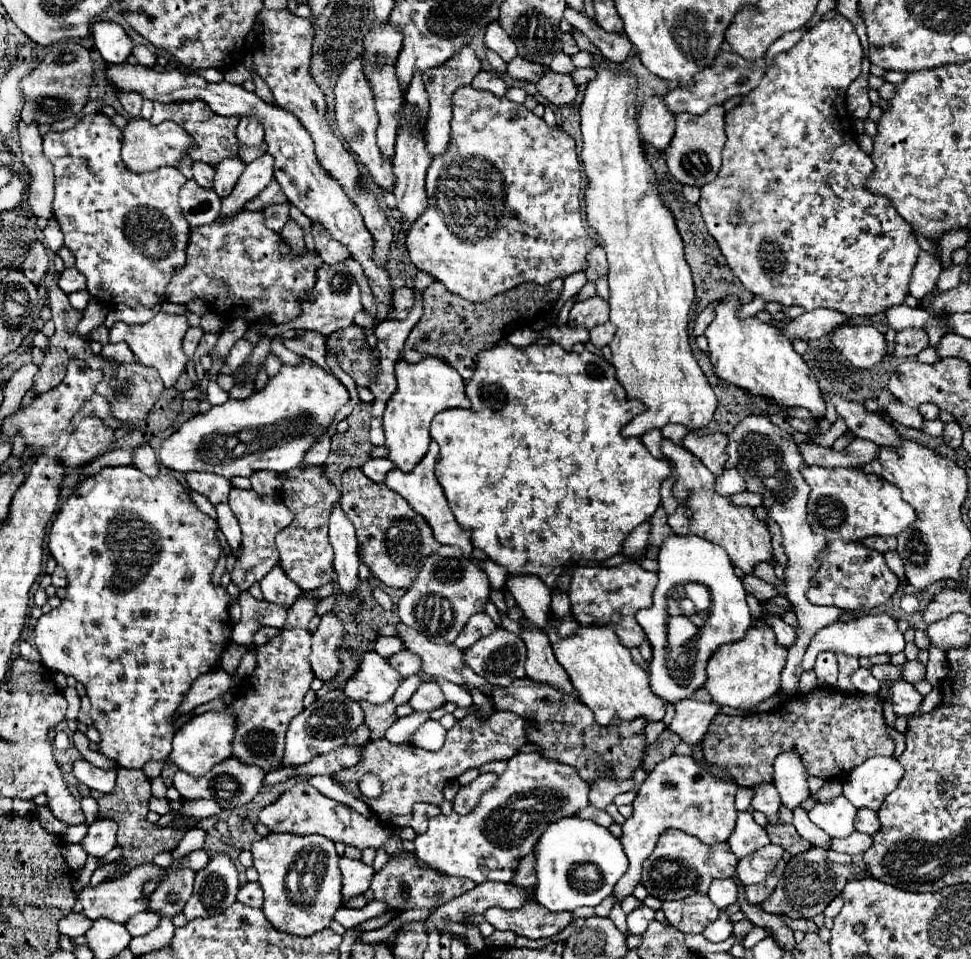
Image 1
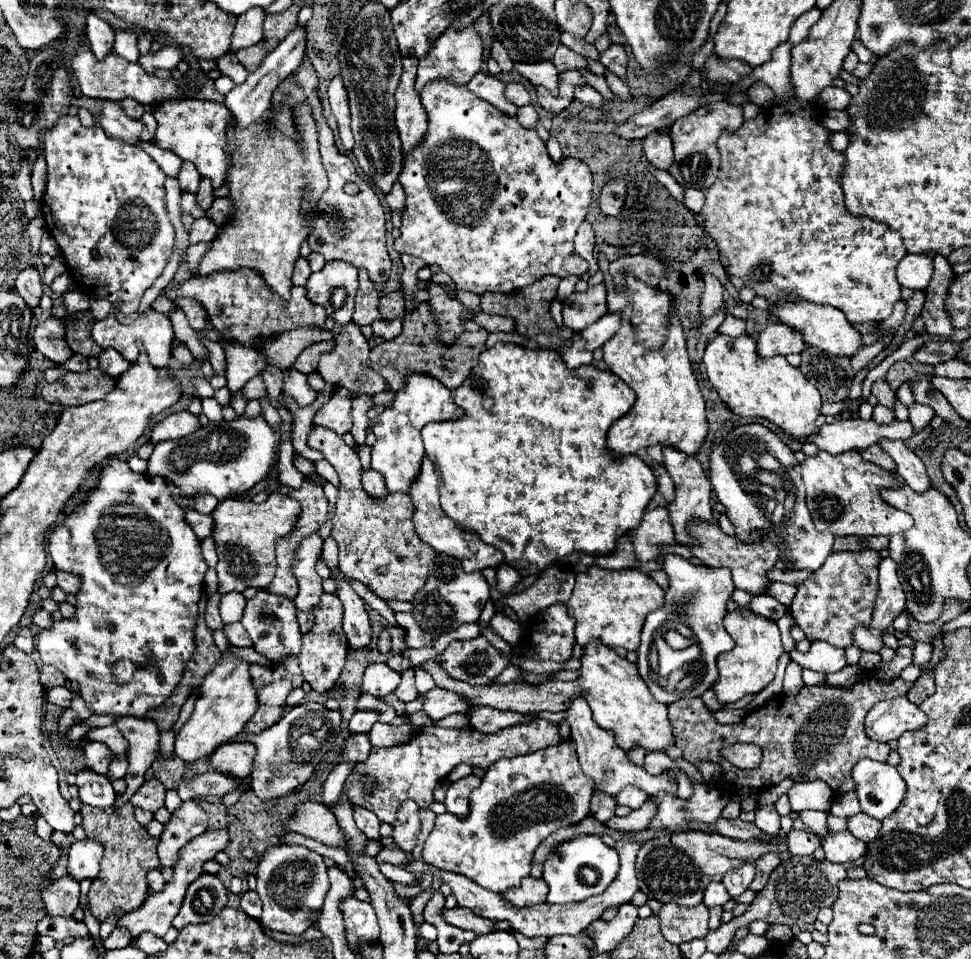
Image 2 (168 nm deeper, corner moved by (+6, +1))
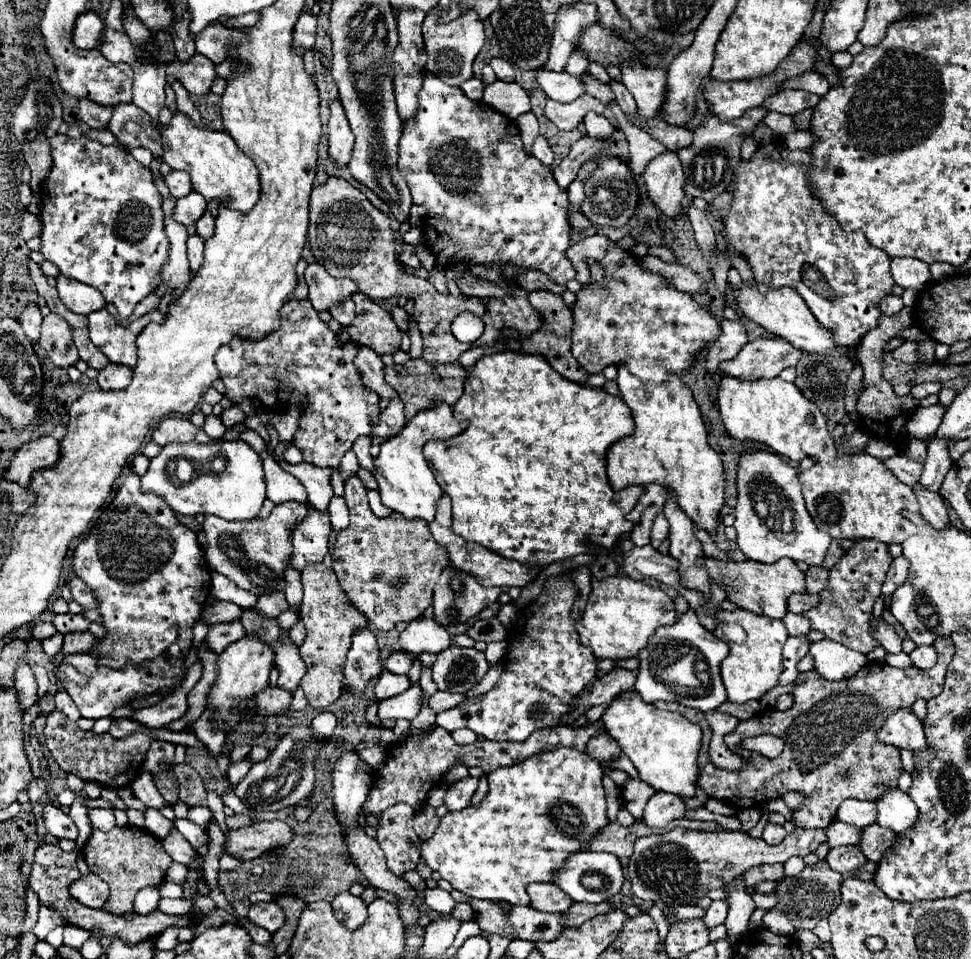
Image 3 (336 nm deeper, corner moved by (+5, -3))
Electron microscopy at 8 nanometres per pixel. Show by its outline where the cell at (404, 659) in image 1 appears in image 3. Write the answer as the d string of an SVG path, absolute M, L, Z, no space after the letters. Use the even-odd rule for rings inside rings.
M397 652L385 660L385 668L393 674L407 674L413 666L413 658L405 652Z

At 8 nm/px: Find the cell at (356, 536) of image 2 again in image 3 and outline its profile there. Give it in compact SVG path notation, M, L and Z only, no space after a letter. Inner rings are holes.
M357 474L345 480L345 502L351 512L351 524L337 534L335 550L333 550L333 572L339 578L341 588L345 590L351 604L363 612L379 630L391 630L397 622L409 622L423 614L427 606L431 606L433 588L441 568L449 564L449 556L441 544L437 544L431 536L431 530L425 520L415 518L407 520L405 516L393 512L387 518L377 518L367 502L367 488L357 478Z

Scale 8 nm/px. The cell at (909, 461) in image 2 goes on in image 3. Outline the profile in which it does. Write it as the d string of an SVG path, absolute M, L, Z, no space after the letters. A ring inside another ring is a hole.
M917 482L913 486L913 492L917 496L919 502L919 512L931 522L935 524L935 528L945 528L949 524L949 516L947 516L947 508L943 504L943 498L939 496L939 492L931 492L927 490L921 482Z

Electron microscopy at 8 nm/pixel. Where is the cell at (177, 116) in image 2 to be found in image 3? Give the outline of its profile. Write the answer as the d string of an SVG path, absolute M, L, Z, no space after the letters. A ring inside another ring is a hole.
M175 112L169 126L159 128L165 144L163 162L173 170L185 170L191 176L193 190L203 194L209 202L217 198L221 202L229 200L229 208L249 212L259 200L259 176L253 160L235 144L235 140L225 130L213 130L207 124L193 124L193 120Z

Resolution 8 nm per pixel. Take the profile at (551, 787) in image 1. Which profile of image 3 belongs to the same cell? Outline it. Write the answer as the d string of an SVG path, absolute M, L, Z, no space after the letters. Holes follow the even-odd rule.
M557 748L551 752L541 752L531 756L521 764L509 768L493 770L489 780L489 792L477 806L467 806L459 812L447 812L441 818L439 828L431 840L421 844L421 860L439 872L443 880L451 882L455 890L471 898L481 900L505 900L511 904L529 906L529 896L525 892L531 882L551 882L553 870L561 868L565 858L591 840L607 820L607 802L603 794L603 772L597 760L589 760L585 752L575 748Z

